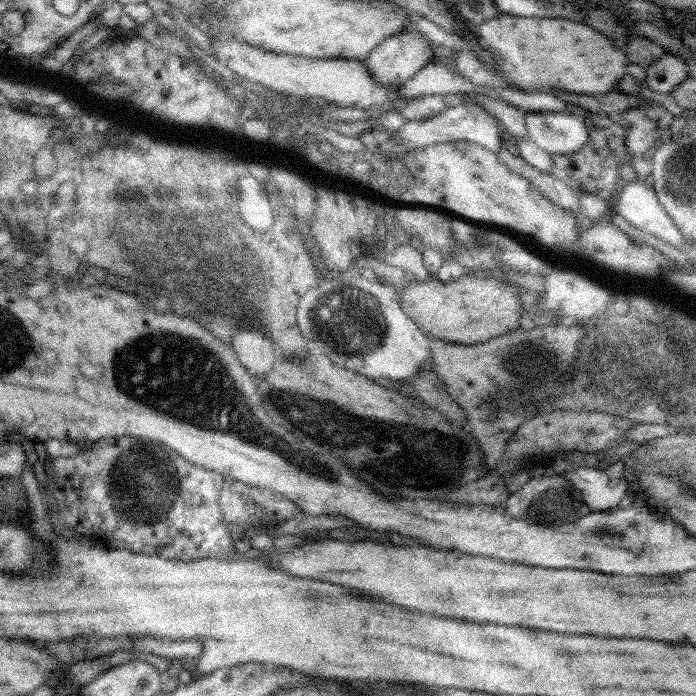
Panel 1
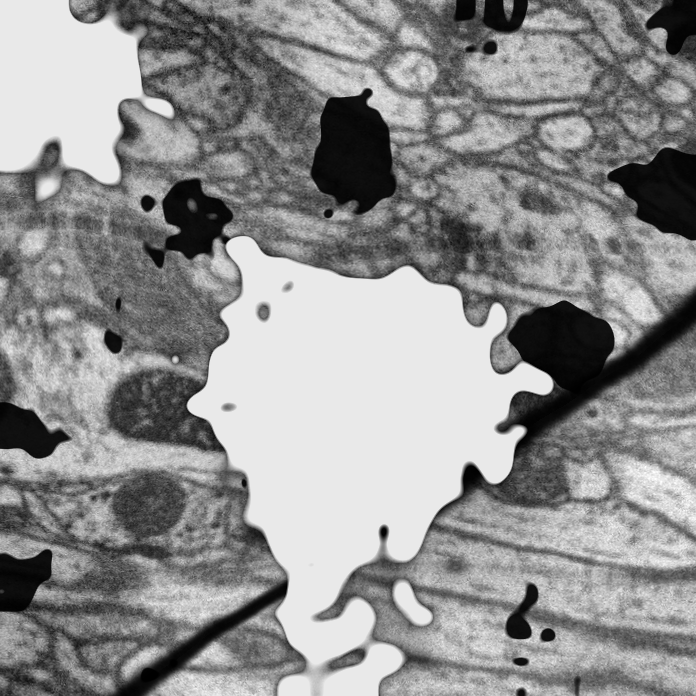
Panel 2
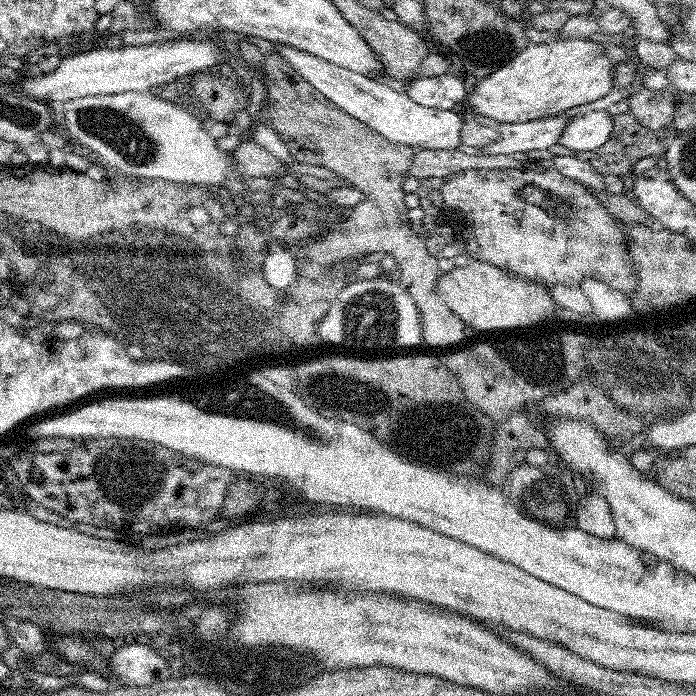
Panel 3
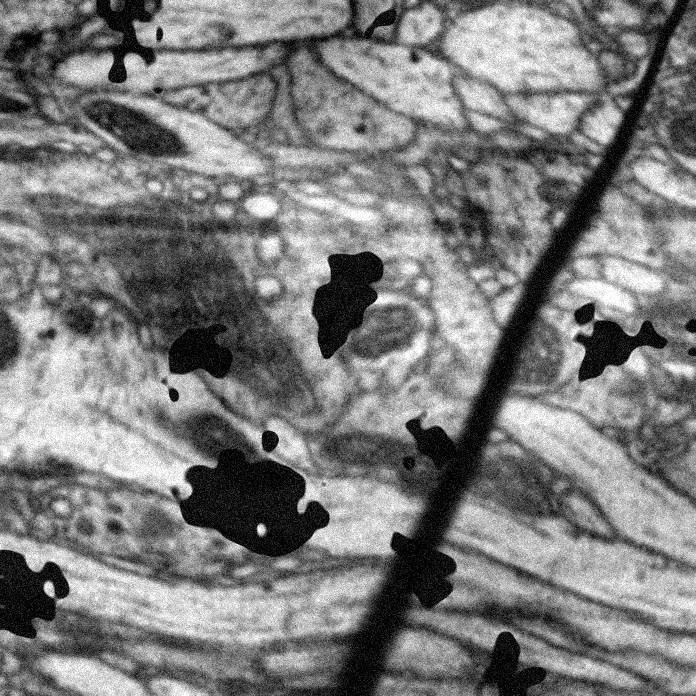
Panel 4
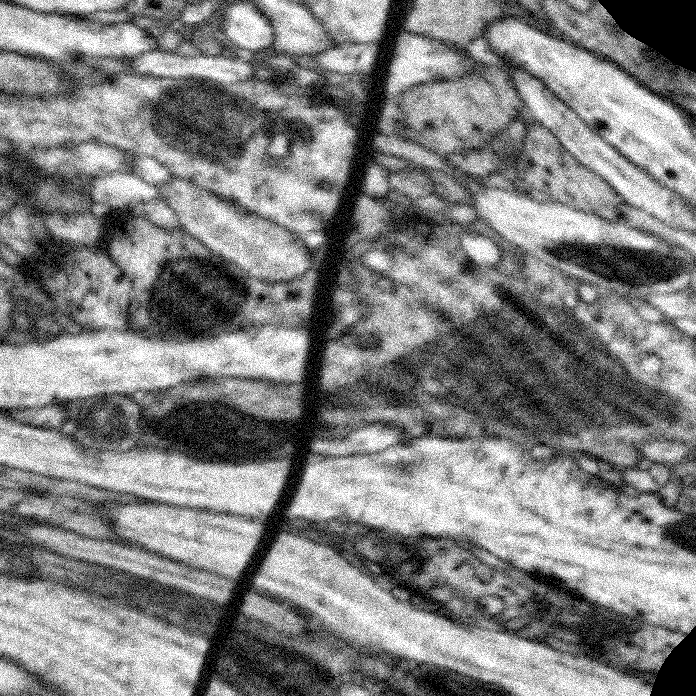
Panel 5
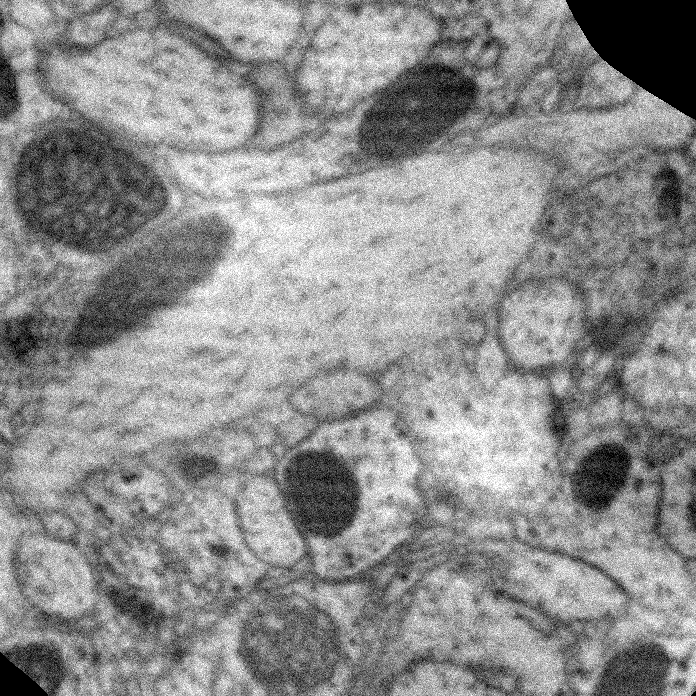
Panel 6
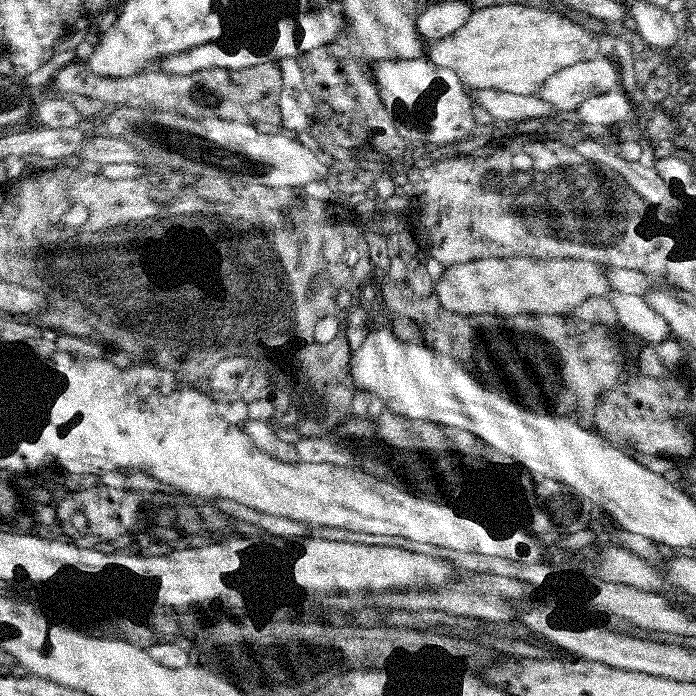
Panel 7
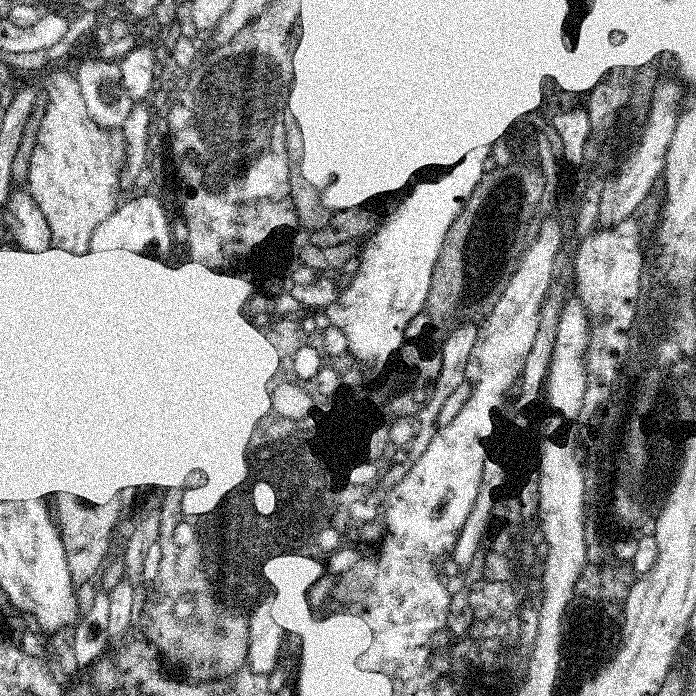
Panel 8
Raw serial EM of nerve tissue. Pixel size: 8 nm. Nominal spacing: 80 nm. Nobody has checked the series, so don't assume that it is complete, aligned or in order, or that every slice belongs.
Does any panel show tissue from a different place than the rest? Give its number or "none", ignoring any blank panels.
6

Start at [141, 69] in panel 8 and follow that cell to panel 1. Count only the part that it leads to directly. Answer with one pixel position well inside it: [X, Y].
[554, 133]

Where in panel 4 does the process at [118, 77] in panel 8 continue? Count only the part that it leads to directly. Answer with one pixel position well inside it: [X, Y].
[553, 114]

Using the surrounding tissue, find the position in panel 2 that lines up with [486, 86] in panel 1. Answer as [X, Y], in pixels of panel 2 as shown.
[486, 101]

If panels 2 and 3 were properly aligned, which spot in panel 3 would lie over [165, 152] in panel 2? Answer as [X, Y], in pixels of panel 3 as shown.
[170, 160]

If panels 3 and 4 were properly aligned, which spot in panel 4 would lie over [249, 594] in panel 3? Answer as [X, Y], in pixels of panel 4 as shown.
[301, 641]

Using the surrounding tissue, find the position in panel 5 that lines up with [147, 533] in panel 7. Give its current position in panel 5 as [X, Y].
[415, 583]

